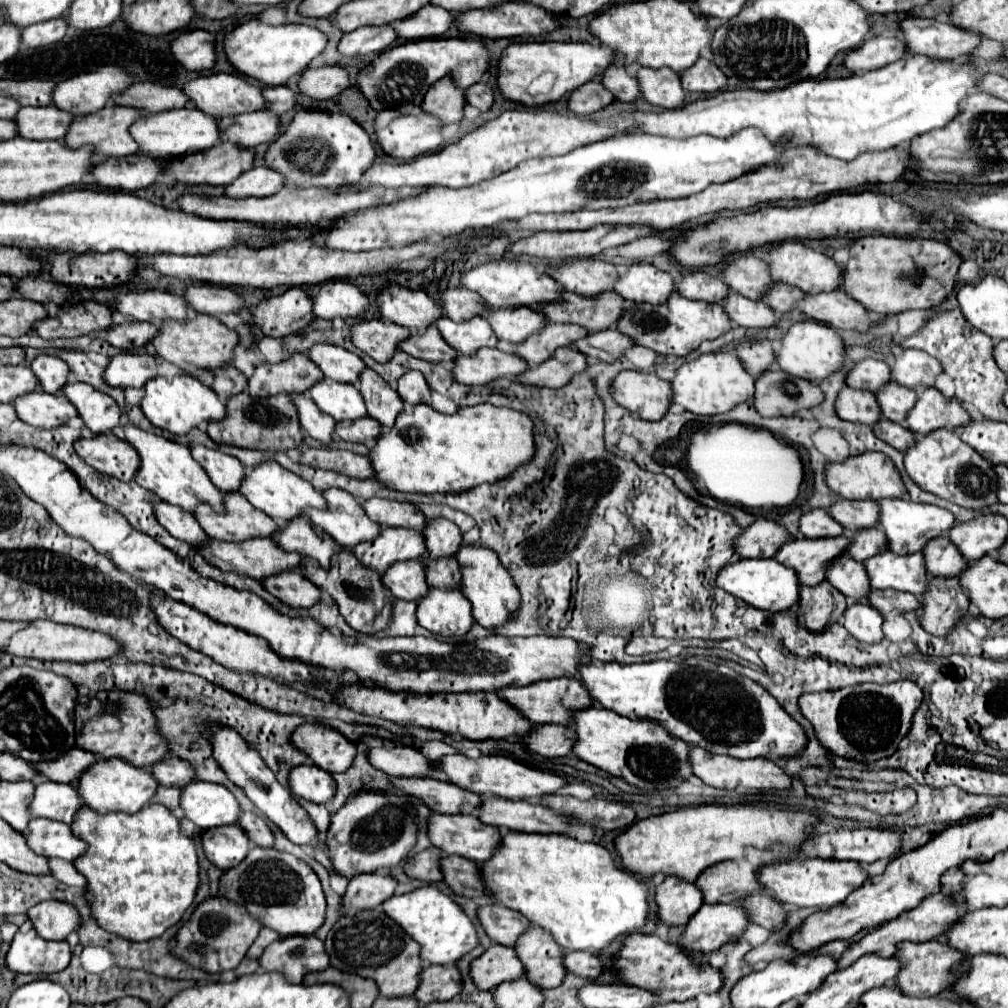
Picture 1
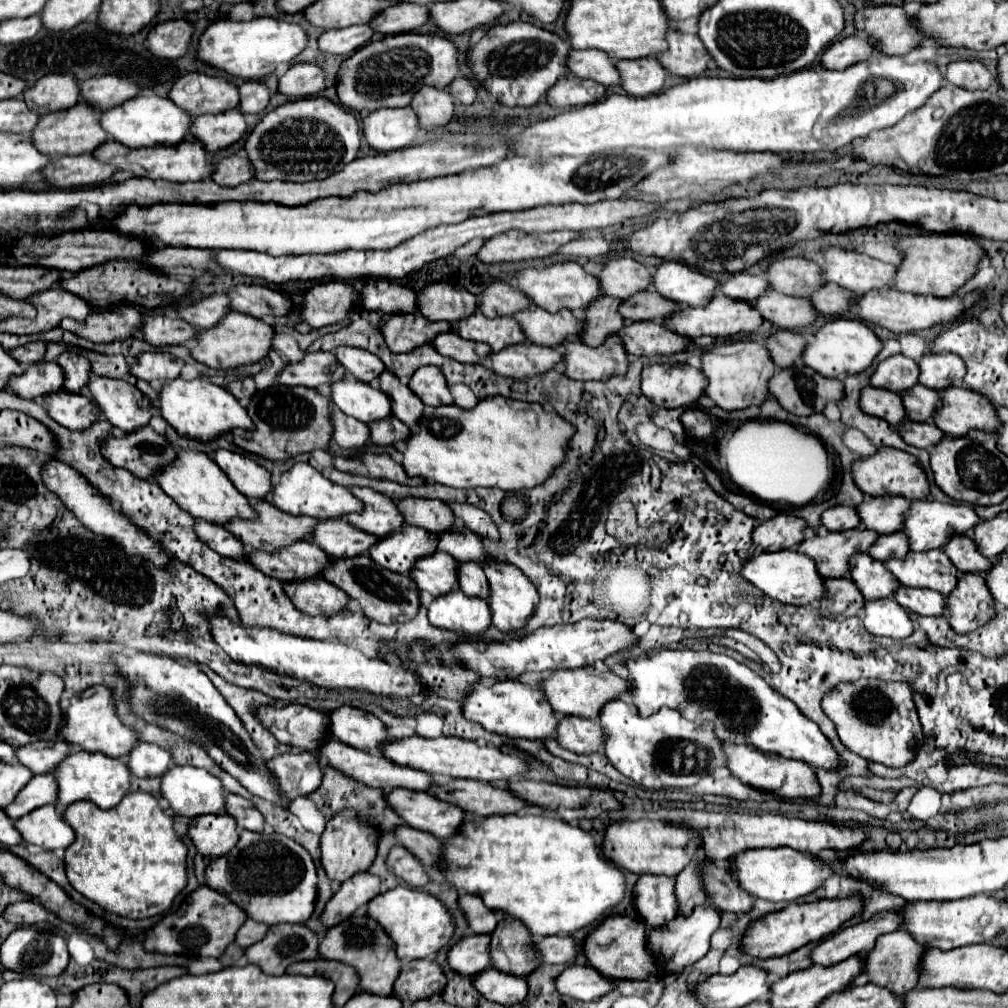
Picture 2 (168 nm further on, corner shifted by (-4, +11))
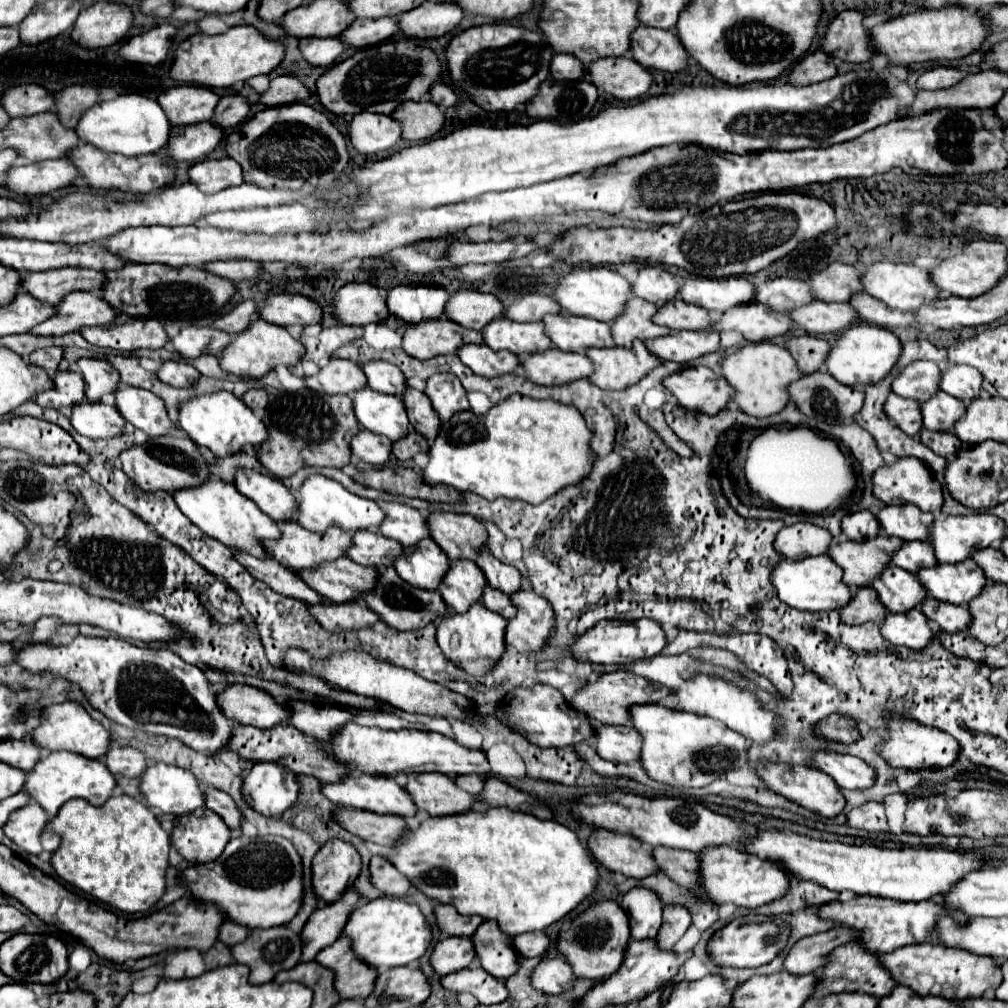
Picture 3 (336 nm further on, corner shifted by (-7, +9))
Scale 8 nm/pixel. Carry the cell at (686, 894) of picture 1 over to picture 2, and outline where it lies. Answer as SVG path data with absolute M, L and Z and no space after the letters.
M639 876L633 886L635 908L647 928L659 928L677 916L677 898L673 888L675 880L669 876Z

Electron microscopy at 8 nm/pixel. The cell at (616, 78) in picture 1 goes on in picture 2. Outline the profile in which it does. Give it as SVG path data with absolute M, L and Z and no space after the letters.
M573 50L573 52L569 52L567 70L579 78L589 78L603 86L619 84L619 72L617 72L613 60L601 50Z

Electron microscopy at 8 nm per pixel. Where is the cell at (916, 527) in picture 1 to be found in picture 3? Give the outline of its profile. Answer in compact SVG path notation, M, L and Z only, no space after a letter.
M972 512L964 516L944 516L934 518L930 524L930 538L928 542L934 548L938 562L962 562L964 558L970 558L976 550L988 548L994 540L1004 538L1004 522L988 512Z

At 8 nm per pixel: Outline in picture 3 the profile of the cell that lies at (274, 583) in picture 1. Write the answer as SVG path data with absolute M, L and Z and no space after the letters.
M320 602L314 606L308 606L310 614L316 618L316 622L328 630L328 632L336 632L336 630L346 630L346 628L364 628L364 626L372 626L378 616L376 612L372 612L368 606L360 604L360 602L344 602L344 604L328 604L328 602Z

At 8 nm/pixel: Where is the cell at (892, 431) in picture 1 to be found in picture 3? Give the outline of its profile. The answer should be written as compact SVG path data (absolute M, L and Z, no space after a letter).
M922 428L918 436L922 444L926 444L930 450L934 450L938 456L944 456L944 458L956 454L956 450L962 446L962 442L950 432L932 432Z

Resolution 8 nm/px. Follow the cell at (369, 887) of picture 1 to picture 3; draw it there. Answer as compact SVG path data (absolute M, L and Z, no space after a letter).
M350 888L342 894L340 900L322 906L320 910L316 910L316 914L312 914L312 918L308 918L308 922L302 930L306 962L312 960L324 946L328 946L328 944L336 942L336 938L340 938L352 910L356 908L358 902L360 902L360 894Z

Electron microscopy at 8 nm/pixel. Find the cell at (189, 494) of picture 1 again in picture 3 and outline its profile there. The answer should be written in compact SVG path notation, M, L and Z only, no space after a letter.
M208 476L202 486L182 488L172 492L178 508L208 536L228 544L228 548L244 550L254 556L266 556L266 550L260 544L260 538L278 538L280 528L274 520L270 520L250 498L242 496L234 484L228 484L216 476Z

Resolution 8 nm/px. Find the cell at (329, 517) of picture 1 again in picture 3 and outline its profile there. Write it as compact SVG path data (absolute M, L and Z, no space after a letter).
M376 500L376 504L386 514L386 518L380 524L380 534L384 534L386 538L392 538L408 548L420 542L420 538L428 536L426 518L418 510L404 506L400 502Z

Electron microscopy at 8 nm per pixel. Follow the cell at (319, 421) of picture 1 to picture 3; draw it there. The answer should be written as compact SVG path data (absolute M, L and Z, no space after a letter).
M360 430L352 442L350 442L352 454L356 454L360 460L364 460L370 466L384 466L390 458L392 440L384 438L380 434L374 434L370 430Z

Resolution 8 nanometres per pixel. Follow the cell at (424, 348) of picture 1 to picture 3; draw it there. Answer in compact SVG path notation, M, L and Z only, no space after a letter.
M466 344L458 348L460 360L474 370L478 376L500 376L508 372L516 372L520 366L520 358L508 350L492 350L486 344Z

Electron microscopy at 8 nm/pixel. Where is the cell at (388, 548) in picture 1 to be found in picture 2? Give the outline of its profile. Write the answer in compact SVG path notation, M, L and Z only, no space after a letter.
M403 524L397 532L381 538L371 556L383 568L389 568L397 574L411 574L415 564L421 558L427 558L437 552L439 536L425 532L423 528Z

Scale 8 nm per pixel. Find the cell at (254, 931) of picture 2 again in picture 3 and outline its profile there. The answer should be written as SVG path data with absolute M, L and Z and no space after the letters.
M226 920L224 924L222 924L222 928L220 928L220 940L226 944L226 946L234 946L234 944L238 944L238 942L242 942L246 936L248 936L248 928L246 926L240 926L240 924L236 924L236 922L232 922L232 920Z

